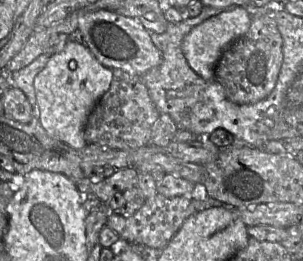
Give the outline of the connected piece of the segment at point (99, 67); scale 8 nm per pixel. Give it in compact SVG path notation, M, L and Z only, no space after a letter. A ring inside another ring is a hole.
M70 39L61 52L51 55L44 69L34 79L38 119L47 134L72 148L85 147L87 142L84 139L84 127L88 116L108 91L112 78L112 69L101 64L81 40Z

